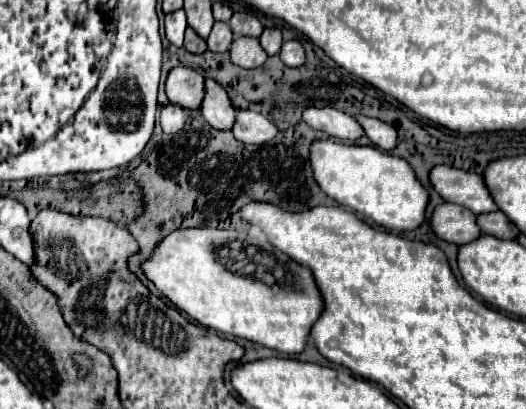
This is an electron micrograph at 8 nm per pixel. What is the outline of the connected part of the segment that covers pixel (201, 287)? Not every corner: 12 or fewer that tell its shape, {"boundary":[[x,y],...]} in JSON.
{"boundary":[[177,229],[143,271],[197,323],[301,353],[323,313],[311,269],[265,277],[217,251],[245,233]]}

